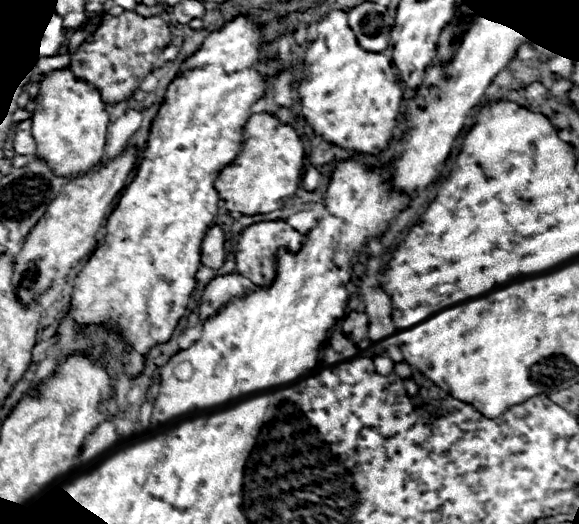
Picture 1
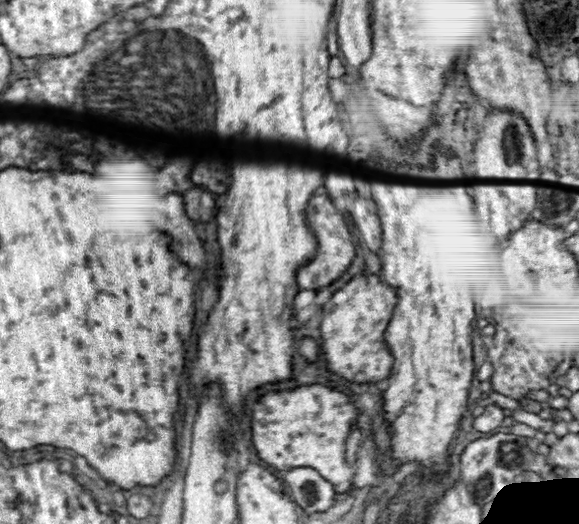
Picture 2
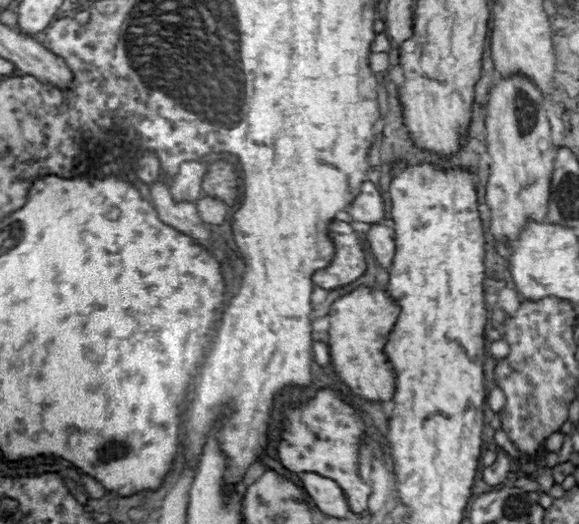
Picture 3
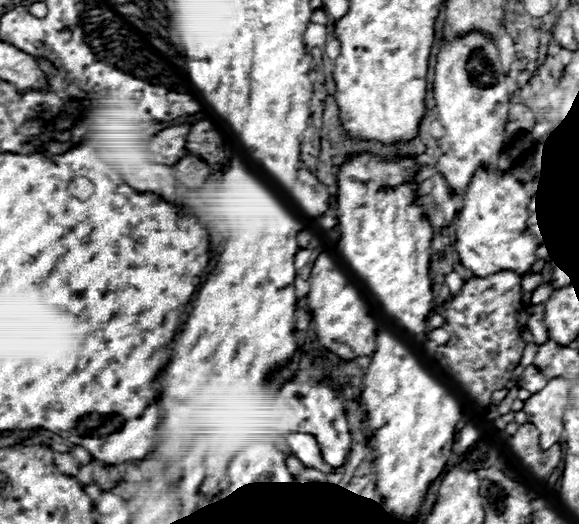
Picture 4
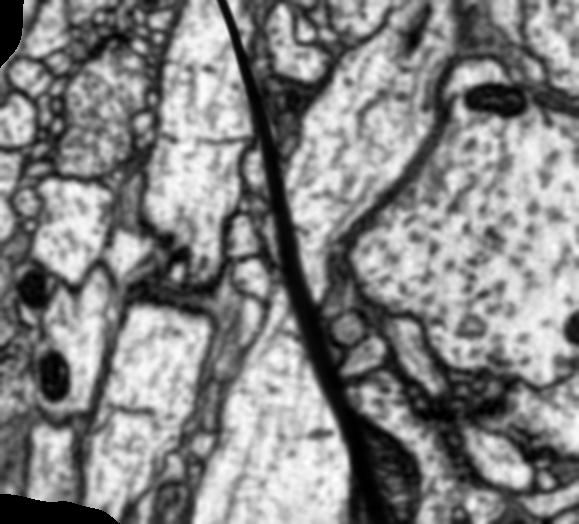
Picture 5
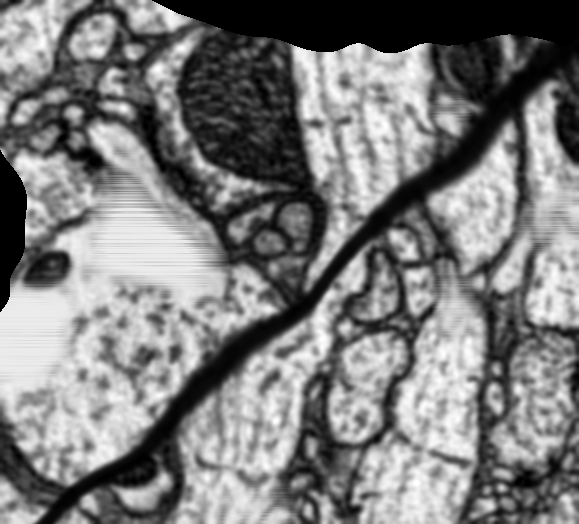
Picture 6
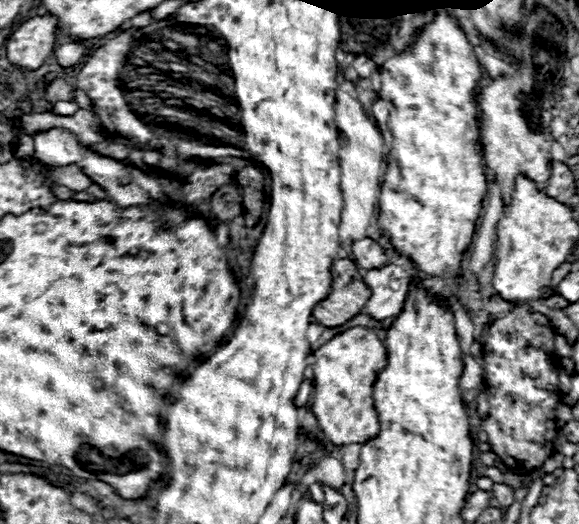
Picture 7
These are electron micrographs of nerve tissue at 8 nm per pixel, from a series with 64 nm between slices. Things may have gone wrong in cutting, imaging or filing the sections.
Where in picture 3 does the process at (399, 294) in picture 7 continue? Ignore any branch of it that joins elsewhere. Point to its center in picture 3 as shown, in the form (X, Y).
(381, 240)

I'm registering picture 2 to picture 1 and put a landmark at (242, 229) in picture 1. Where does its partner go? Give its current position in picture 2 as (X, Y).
(352, 257)

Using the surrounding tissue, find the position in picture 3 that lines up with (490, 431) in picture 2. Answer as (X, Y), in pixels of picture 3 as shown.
(499, 482)

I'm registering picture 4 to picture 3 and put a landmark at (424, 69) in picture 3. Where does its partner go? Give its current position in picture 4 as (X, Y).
(365, 45)

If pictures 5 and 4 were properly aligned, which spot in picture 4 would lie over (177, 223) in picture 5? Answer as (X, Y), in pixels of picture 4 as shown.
(394, 236)

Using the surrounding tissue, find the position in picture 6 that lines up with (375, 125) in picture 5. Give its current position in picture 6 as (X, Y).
(236, 425)

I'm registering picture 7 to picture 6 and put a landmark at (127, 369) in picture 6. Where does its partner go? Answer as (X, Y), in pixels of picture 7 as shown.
(67, 343)

